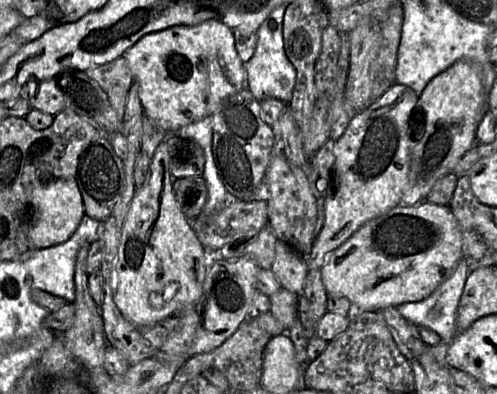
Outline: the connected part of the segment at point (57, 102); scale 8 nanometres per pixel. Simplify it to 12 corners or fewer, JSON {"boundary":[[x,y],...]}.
{"boundary":[[54,79],[29,81],[21,93],[31,109],[52,116],[65,107]]}

